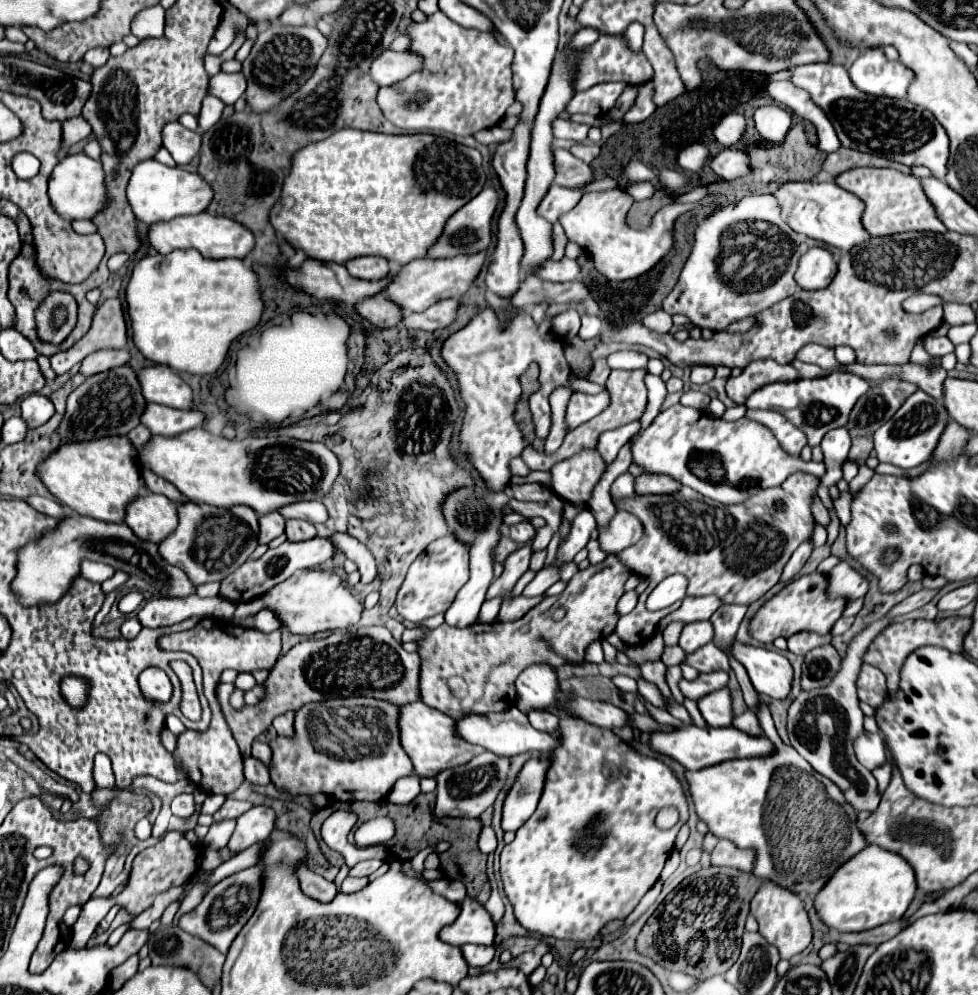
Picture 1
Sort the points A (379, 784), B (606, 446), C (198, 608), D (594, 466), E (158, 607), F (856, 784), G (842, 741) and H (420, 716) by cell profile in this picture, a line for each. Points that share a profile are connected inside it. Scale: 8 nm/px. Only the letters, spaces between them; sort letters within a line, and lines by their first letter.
A
B
C E
D
F G
H

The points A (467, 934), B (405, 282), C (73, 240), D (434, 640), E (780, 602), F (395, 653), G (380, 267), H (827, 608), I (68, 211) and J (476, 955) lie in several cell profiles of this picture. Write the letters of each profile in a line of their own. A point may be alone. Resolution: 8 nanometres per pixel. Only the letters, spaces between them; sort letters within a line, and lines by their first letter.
A
B
C
D
E H
F
G
I
J

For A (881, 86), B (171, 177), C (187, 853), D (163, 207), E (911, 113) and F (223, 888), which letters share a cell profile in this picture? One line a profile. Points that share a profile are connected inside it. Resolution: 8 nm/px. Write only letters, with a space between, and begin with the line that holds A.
A
B D
C
E
F

